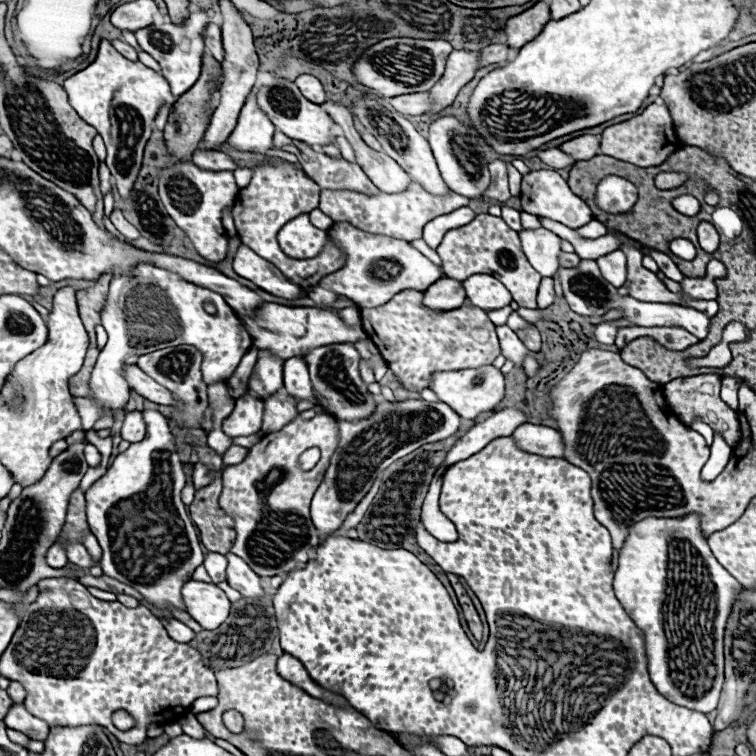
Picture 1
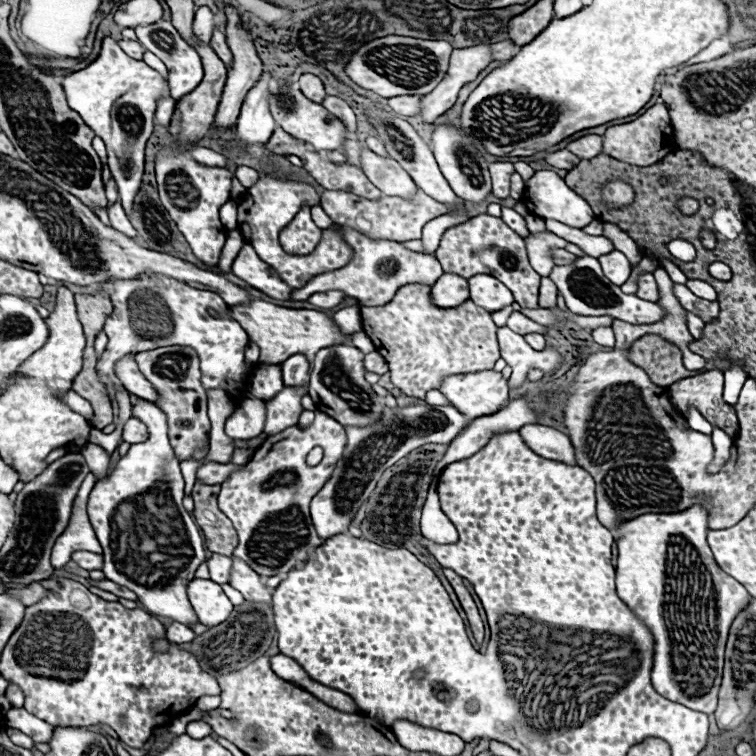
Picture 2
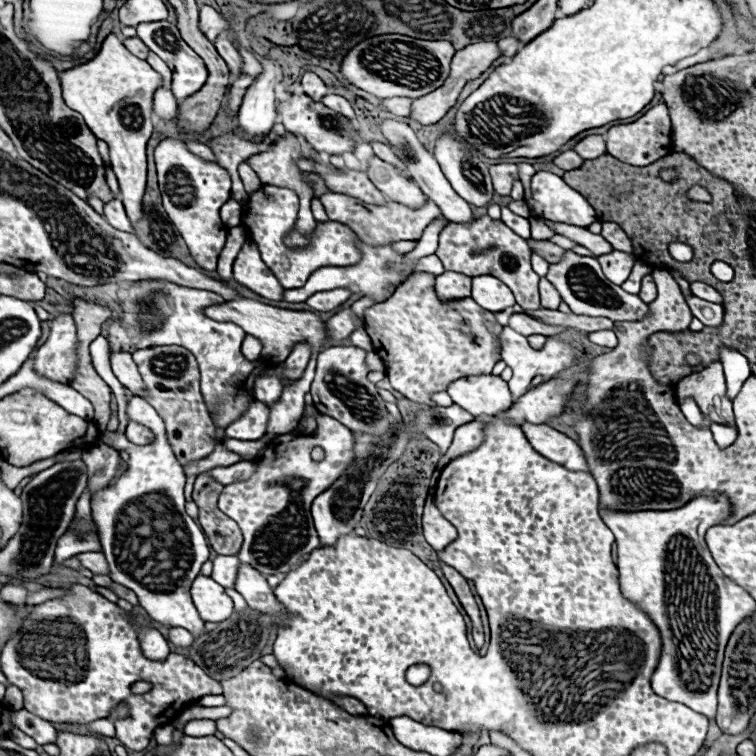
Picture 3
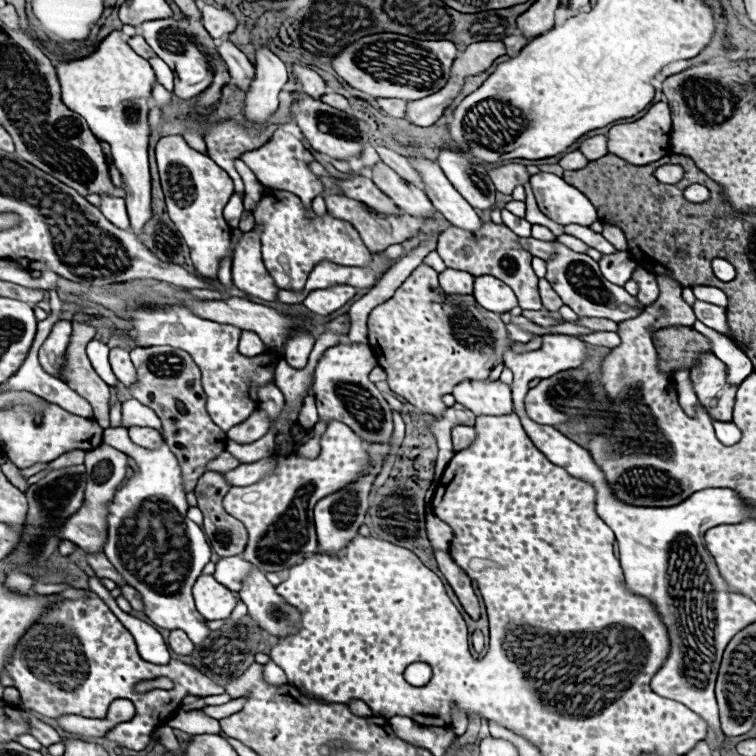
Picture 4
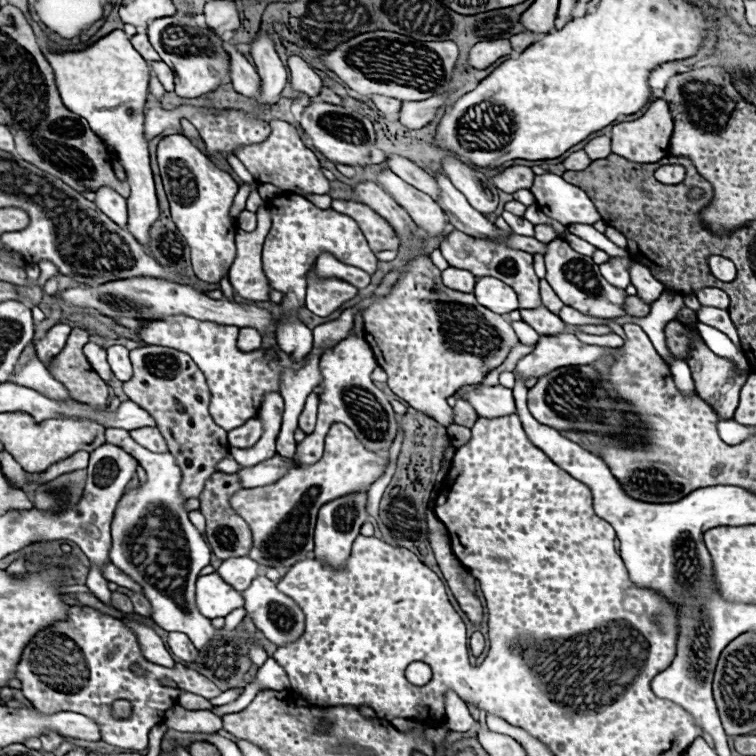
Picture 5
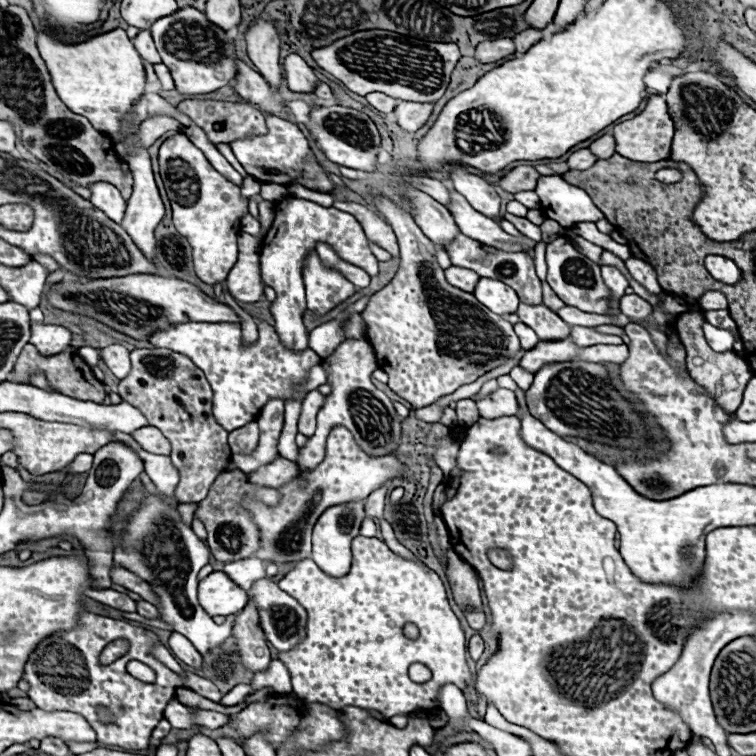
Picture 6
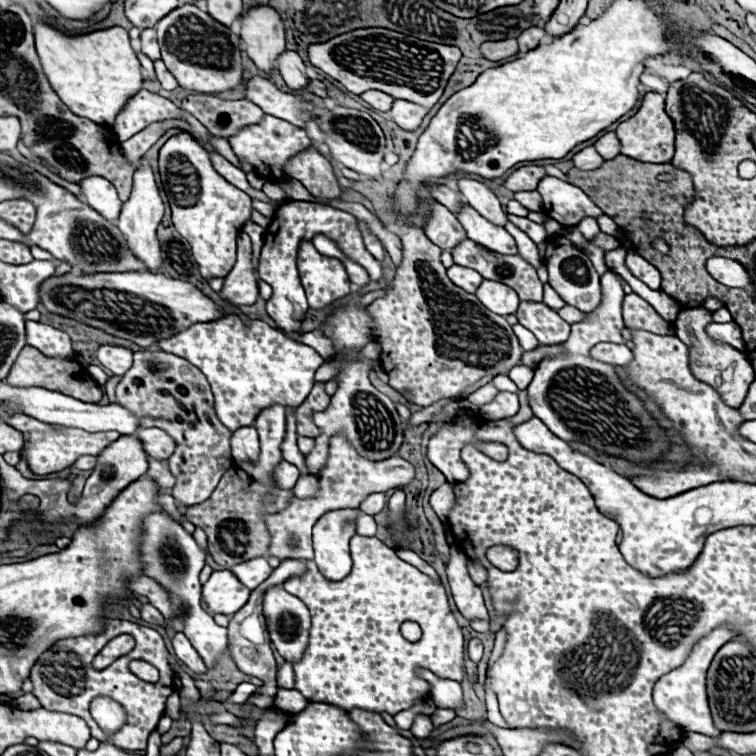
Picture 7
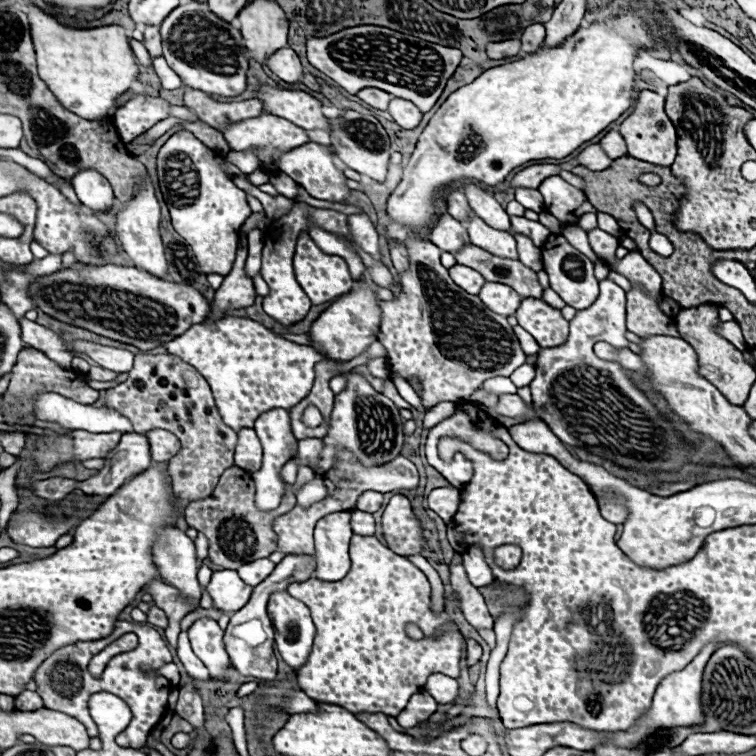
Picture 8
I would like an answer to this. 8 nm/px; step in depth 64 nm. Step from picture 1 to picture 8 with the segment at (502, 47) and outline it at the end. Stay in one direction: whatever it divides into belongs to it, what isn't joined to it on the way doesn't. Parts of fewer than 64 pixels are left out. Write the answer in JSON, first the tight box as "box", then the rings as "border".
{"box":[522,24,544,52],"border":[[[532,24],[532,26],[528,26],[526,30],[524,30],[524,34],[522,34],[522,52],[536,52],[536,50],[540,50],[540,44],[542,44],[542,40],[544,40],[544,26],[542,24]]]}

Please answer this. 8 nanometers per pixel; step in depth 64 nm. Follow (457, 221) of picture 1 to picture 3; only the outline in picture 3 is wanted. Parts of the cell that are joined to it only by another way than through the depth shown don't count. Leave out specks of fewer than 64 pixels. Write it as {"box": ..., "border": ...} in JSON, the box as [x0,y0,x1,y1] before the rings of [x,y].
{"box":[406,218,448,264],"border":[[[436,218],[432,224],[428,224],[422,238],[418,240],[418,246],[406,256],[406,260],[410,260],[410,264],[414,264],[418,258],[434,254],[438,248],[438,234],[442,232],[442,228],[446,224],[448,224],[448,220],[444,220],[444,218]]]}

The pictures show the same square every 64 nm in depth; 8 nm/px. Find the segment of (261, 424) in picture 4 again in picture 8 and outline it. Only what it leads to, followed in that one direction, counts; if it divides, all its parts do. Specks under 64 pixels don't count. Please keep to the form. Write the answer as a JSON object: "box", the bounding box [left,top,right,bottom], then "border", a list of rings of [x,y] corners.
{"box":[234,428,262,470],"border":[[[242,428],[238,432],[236,452],[234,452],[236,466],[244,470],[258,470],[262,464],[262,446],[252,428]]]}

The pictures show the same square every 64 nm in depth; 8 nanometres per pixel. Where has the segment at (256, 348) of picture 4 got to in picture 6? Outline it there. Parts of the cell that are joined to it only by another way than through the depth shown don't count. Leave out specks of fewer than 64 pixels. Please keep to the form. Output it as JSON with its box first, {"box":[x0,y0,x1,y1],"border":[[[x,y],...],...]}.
{"box":[236,308,258,346],"border":[[[242,308],[240,310],[236,310],[240,316],[242,316],[242,320],[244,320],[244,324],[242,324],[242,342],[248,346],[248,344],[252,344],[252,342],[256,342],[258,340],[258,328],[256,328],[256,322],[254,322],[254,318],[250,316],[250,314],[246,314]]]}

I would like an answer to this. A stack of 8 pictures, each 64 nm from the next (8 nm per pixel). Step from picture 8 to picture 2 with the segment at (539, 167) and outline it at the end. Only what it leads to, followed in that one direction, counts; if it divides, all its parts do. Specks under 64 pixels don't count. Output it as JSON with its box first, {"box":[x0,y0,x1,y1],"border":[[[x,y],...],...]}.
{"box":[490,162,514,198],"border":[[[492,162],[490,174],[492,174],[492,194],[496,198],[508,198],[510,194],[510,174],[514,172],[514,166],[510,162]]]}

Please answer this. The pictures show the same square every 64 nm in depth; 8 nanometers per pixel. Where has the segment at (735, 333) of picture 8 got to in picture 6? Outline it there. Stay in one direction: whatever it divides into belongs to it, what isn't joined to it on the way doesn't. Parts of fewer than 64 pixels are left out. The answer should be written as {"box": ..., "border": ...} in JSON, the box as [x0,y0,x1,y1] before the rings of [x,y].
{"box":[702,324,734,352],"border":[[[704,324],[702,328],[704,328],[704,336],[706,336],[712,350],[716,350],[716,352],[734,352],[734,348],[732,348],[734,346],[732,332],[716,328],[712,324]]]}

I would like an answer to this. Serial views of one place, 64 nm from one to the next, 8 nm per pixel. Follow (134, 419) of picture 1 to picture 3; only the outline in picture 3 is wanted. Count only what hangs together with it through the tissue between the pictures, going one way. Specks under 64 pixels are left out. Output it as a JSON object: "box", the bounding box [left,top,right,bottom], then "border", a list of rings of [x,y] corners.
{"box":[126,422,152,444],"border":[[[128,422],[126,426],[126,438],[132,442],[132,444],[150,444],[152,442],[152,432],[148,428],[144,428],[142,424],[136,424],[136,422]]]}

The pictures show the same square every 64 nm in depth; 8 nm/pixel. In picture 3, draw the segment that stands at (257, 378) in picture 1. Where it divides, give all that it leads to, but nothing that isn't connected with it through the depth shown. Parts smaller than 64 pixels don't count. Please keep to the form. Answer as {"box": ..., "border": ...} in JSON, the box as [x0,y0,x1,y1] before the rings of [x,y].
{"box":[254,368,284,406],"border":[[[268,368],[268,376],[260,376],[260,380],[256,380],[254,384],[254,398],[270,406],[280,398],[282,388],[284,386],[276,368]]]}

